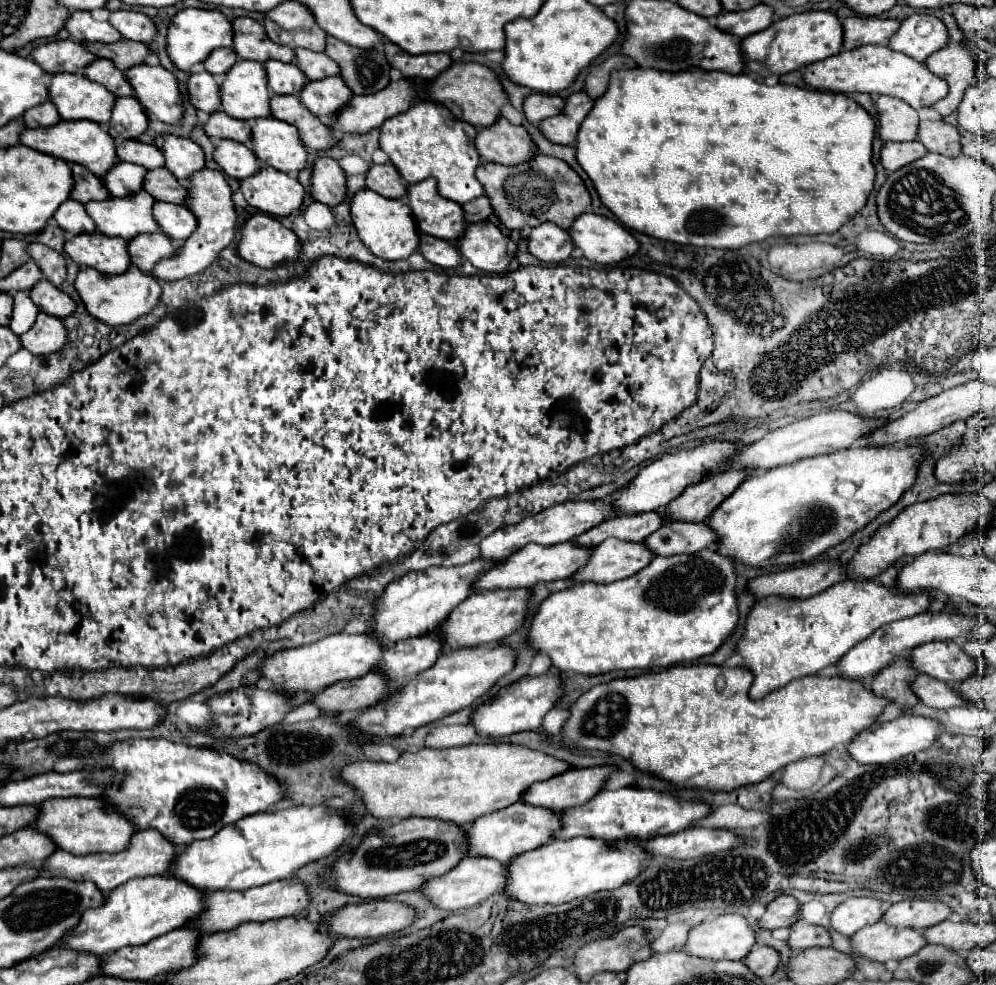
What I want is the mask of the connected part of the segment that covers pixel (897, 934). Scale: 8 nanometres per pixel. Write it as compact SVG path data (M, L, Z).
M882 920L858 930L850 938L854 954L874 960L874 962L888 962L888 960L904 960L906 956L918 952L926 946L922 932L912 928L894 928L884 924Z

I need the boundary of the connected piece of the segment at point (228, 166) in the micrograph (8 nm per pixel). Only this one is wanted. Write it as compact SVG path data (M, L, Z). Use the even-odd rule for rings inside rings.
M220 140L214 148L212 158L224 170L224 174L236 180L244 180L260 168L260 162L254 156L254 152L248 146L234 140Z

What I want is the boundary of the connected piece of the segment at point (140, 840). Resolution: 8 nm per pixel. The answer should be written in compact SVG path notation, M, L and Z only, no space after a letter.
M150 828L150 830L136 832L130 840L130 848L126 848L124 852L118 852L118 854L98 852L98 854L86 854L86 856L72 856L64 850L56 850L40 866L42 866L42 872L50 874L50 876L66 876L70 880L90 880L104 894L108 894L110 890L118 888L120 884L124 884L132 878L144 878L144 876L152 876L152 874L168 874L174 860L176 860L176 844L170 844L160 832L154 832Z

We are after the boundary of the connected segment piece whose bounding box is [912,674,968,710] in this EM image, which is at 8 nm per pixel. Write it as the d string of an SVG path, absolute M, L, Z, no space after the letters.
M918 674L916 676L916 680L912 684L912 690L930 708L946 710L946 708L952 708L952 706L964 706L964 704L968 704L966 698L956 696L954 684L936 680L936 678L926 676L926 674Z

